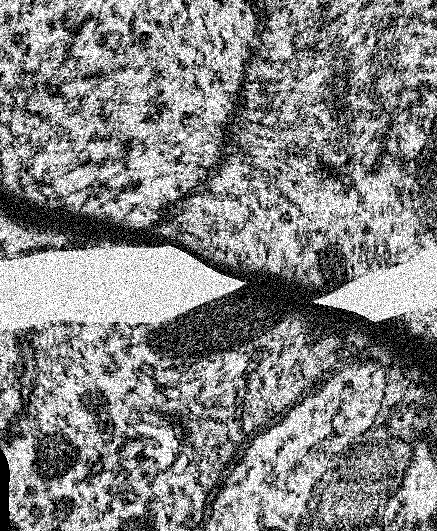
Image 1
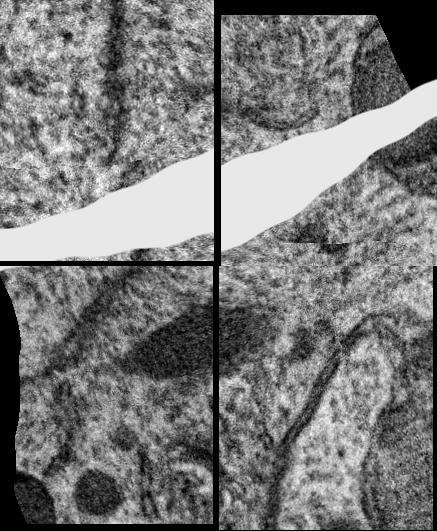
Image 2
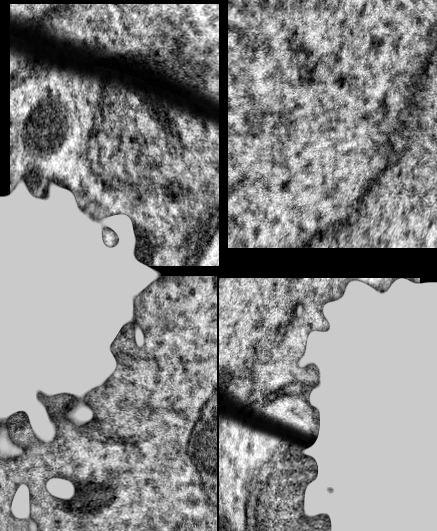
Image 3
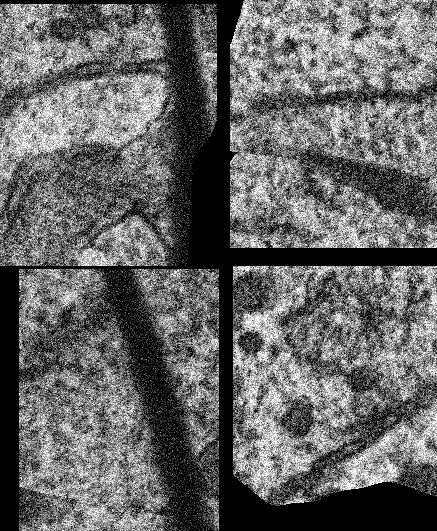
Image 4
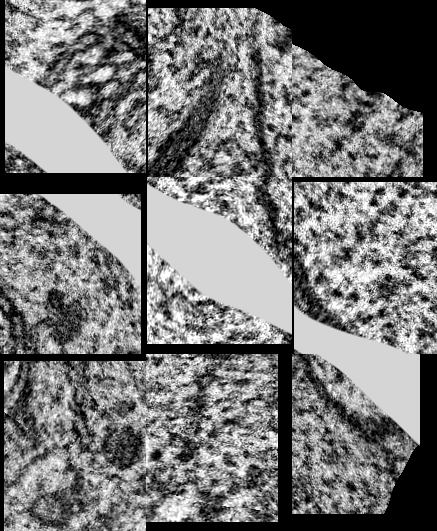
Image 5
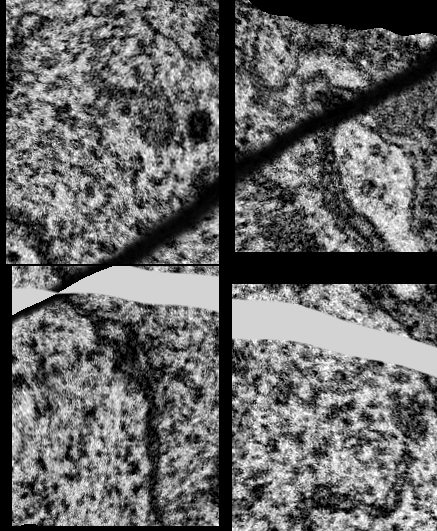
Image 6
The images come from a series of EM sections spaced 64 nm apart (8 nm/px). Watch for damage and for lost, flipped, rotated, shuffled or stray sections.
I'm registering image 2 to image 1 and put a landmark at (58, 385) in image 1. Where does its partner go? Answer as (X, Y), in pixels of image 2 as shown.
(90, 430)

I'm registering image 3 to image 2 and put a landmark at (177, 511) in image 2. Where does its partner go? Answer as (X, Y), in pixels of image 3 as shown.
(119, 163)

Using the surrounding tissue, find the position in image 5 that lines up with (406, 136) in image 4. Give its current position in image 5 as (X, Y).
(212, 181)

